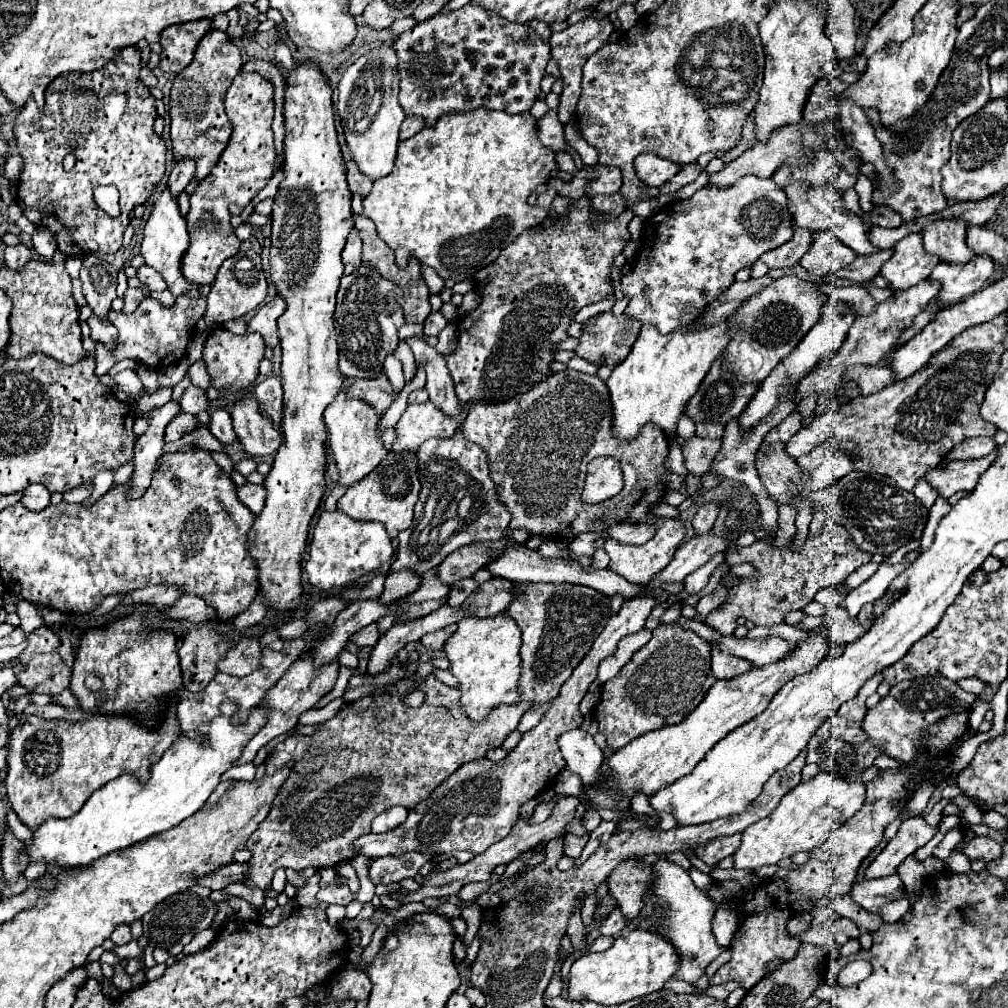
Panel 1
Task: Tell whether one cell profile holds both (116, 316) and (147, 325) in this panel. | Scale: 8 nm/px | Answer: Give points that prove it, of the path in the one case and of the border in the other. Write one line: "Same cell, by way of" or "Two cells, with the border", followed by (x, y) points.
Same cell, by way of (131, 330)

